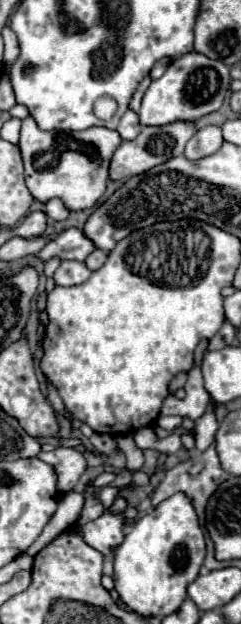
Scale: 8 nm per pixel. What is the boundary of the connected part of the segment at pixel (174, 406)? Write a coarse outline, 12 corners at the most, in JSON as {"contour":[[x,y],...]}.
{"contour":[[201,367],[187,373],[185,399],[169,395],[161,415],[197,421],[209,407]]}

